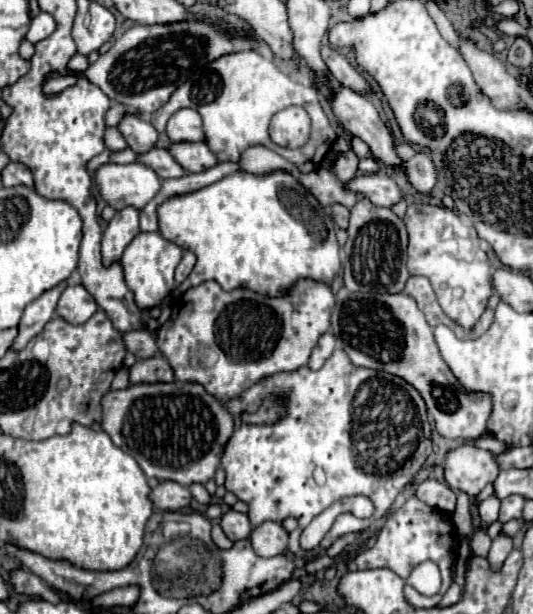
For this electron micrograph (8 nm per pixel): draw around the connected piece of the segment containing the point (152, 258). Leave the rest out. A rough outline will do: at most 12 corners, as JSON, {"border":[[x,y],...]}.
{"border":[[140,232],[120,264],[140,308],[174,288],[182,248]]}

